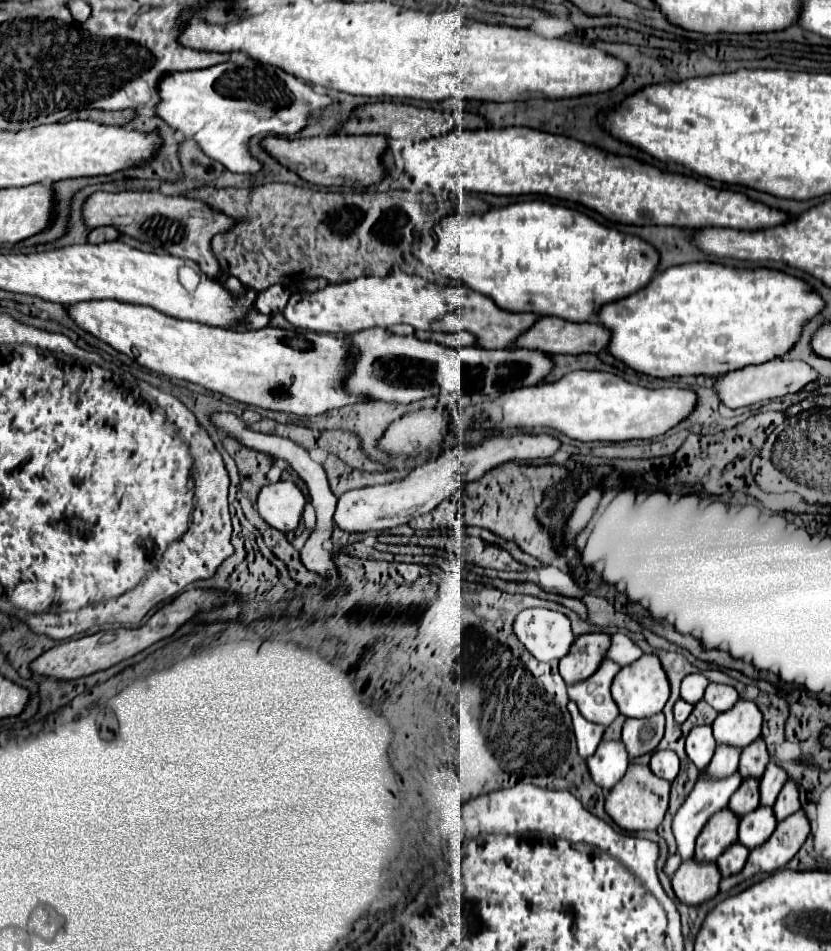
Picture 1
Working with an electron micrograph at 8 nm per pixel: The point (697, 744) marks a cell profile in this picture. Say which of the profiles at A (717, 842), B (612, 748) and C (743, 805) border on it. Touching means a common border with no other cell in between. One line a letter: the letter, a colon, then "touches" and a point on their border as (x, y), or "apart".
A: apart
B: apart
C: apart

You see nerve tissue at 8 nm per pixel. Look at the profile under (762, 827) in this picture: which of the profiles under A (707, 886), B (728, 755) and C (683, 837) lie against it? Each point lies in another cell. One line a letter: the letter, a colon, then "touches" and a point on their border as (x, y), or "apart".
A: apart
B: apart
C: apart

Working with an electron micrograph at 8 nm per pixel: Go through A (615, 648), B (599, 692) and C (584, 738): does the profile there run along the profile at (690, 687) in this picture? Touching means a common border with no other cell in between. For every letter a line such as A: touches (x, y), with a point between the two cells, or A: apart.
A: apart
B: apart
C: apart

